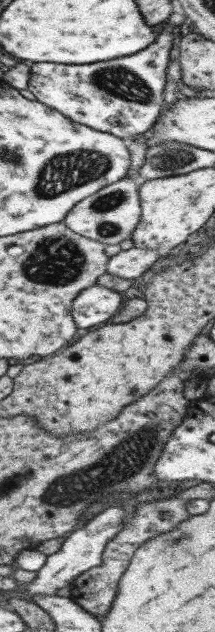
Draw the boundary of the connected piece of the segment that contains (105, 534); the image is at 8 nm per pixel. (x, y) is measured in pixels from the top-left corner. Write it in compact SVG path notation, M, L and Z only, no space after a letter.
M108 507L89 520L83 528L75 530L64 541L64 547L58 553L49 556L47 565L36 574L35 582L26 585L23 593L28 598L33 595L56 596L61 589L71 587L83 572L99 566L104 545L123 528L123 518L125 518L123 507Z

